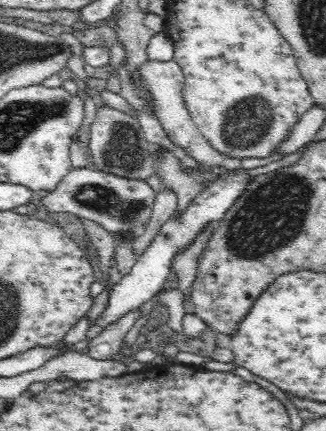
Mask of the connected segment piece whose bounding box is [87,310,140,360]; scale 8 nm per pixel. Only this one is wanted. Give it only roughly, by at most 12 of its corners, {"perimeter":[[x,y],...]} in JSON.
{"perimeter":[[128,310],[88,346],[98,360],[119,359],[126,335],[140,317]]}

